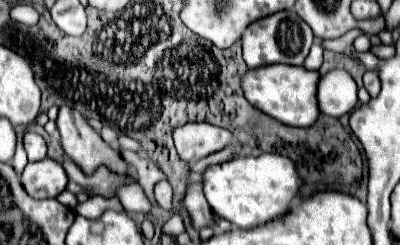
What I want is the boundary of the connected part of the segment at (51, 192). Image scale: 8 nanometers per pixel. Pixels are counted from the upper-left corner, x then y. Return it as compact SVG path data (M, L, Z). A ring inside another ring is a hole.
M53 158L29 162L21 174L23 186L33 198L57 198L67 188L67 172Z

